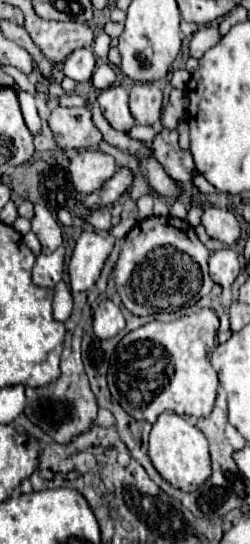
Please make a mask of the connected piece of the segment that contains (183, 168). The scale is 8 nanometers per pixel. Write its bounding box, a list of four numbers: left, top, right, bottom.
[151,129,195,183]

